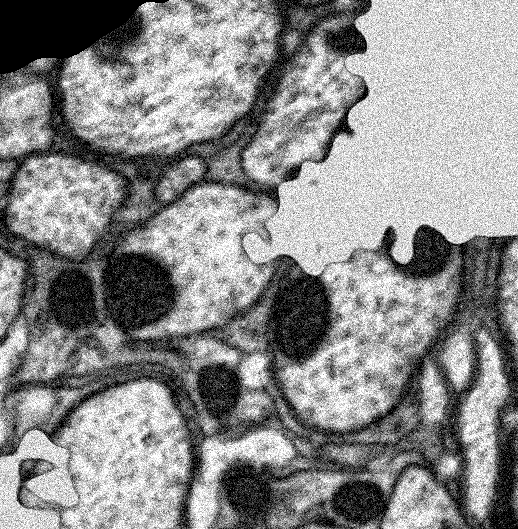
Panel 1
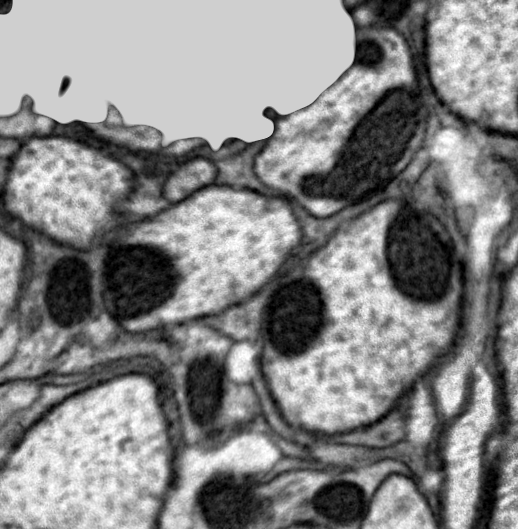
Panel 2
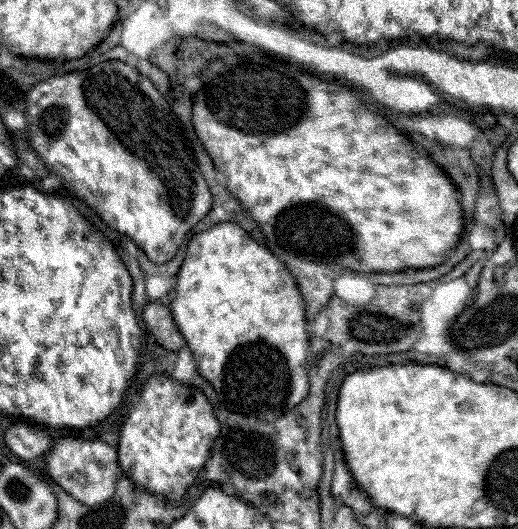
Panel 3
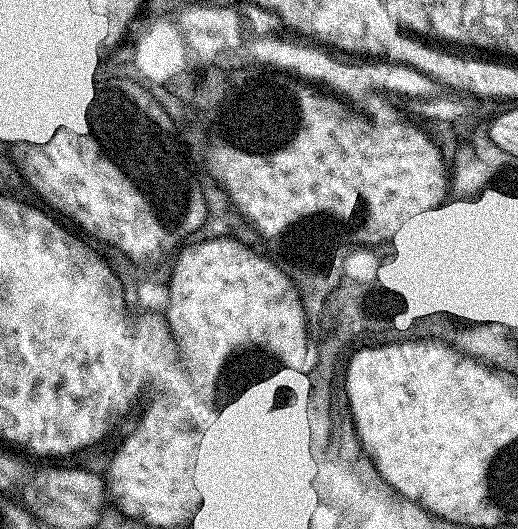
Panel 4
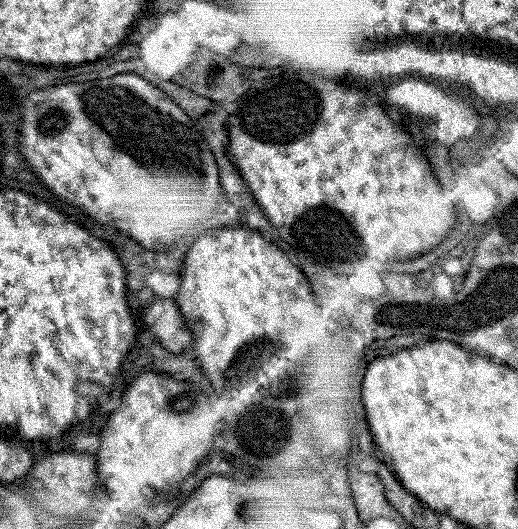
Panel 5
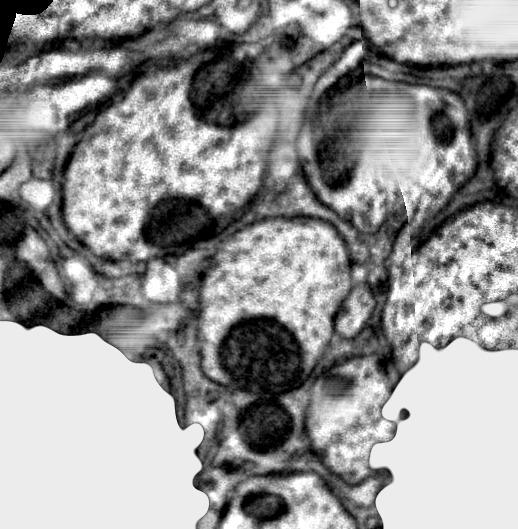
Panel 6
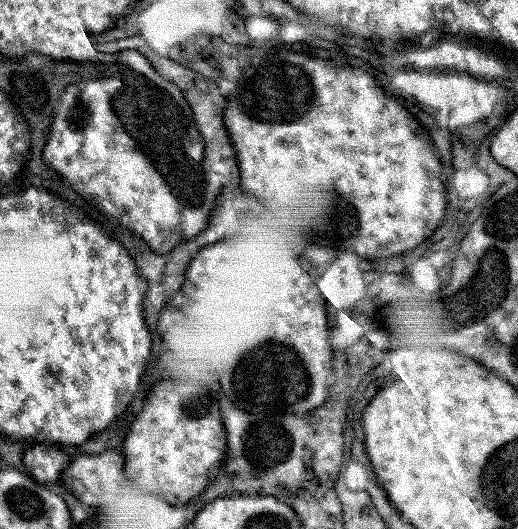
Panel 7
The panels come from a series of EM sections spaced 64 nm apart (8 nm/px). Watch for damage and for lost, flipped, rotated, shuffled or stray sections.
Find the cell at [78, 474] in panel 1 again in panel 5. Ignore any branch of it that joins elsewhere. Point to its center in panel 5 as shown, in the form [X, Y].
[452, 425]

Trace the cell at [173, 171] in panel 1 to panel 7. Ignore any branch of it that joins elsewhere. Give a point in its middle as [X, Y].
[174, 327]

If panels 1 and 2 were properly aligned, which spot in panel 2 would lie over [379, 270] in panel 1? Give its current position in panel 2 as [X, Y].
[377, 283]

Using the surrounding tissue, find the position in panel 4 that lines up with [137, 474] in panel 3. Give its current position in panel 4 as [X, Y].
[127, 507]

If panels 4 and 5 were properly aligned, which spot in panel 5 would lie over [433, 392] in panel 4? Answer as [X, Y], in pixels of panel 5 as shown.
[447, 397]

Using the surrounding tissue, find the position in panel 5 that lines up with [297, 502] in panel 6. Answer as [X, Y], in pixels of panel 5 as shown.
[225, 504]

